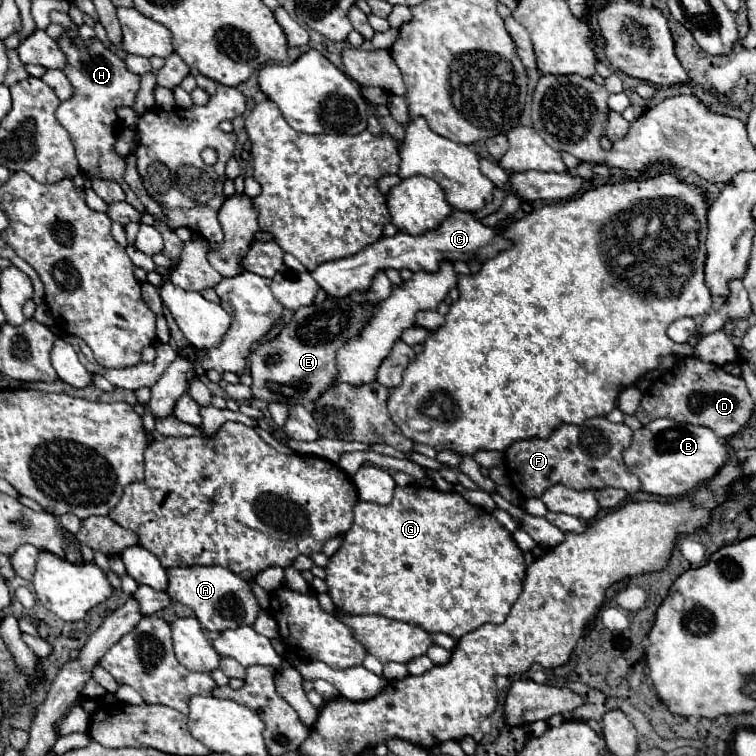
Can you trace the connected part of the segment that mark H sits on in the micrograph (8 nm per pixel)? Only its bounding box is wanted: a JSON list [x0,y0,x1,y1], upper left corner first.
[51,11,143,211]

